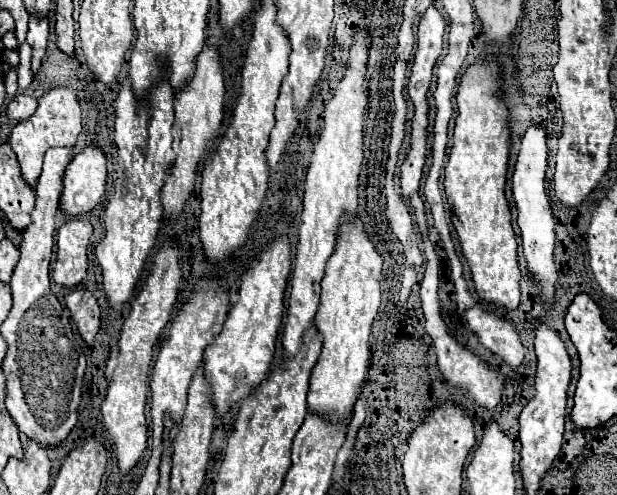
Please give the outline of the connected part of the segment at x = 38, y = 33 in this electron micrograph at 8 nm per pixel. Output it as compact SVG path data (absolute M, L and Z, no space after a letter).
M29 18L29 32L27 32L27 44L33 48L33 56L31 56L31 72L37 74L41 60L45 56L45 48L47 48L47 36L49 36L49 28L47 28L47 18Z

